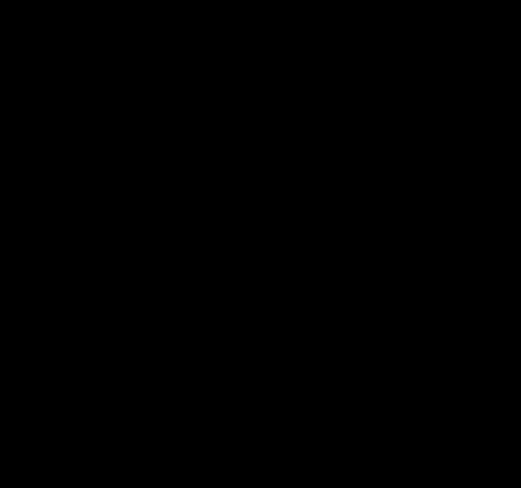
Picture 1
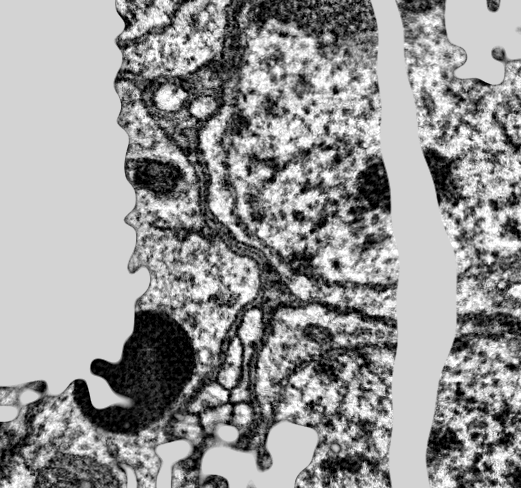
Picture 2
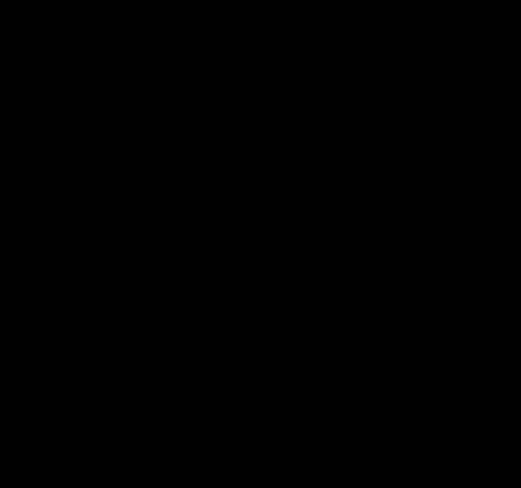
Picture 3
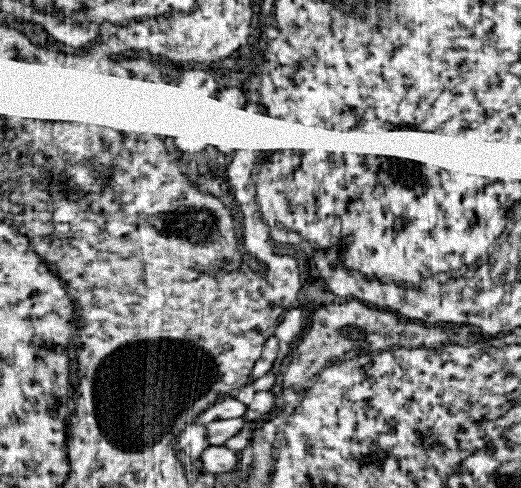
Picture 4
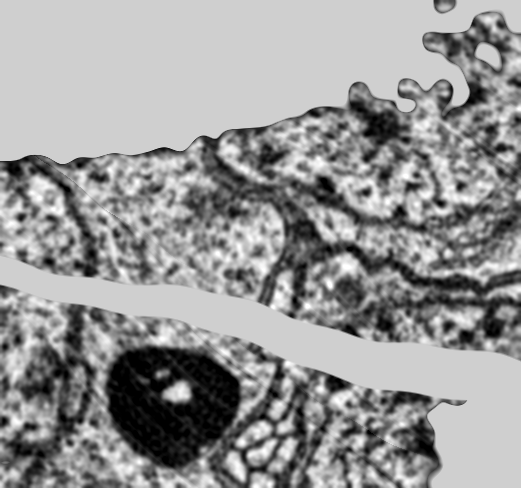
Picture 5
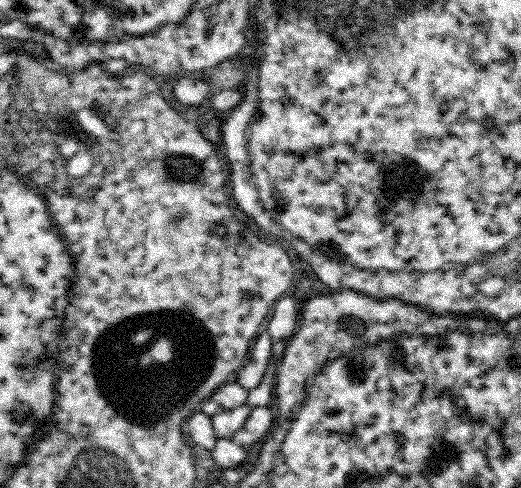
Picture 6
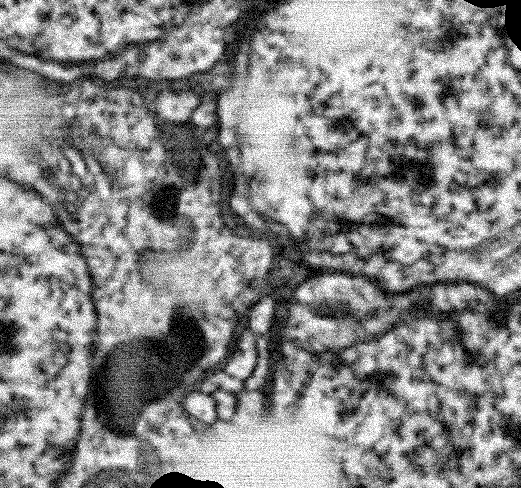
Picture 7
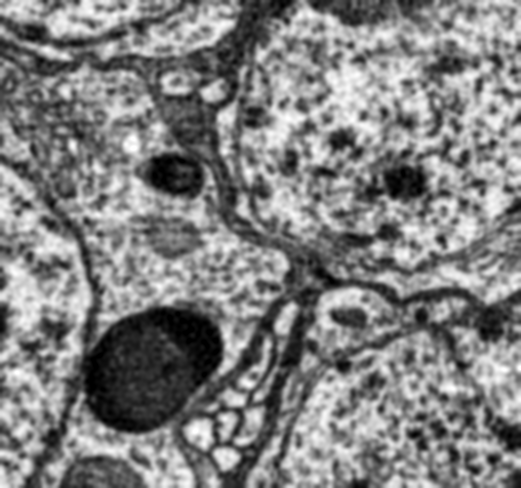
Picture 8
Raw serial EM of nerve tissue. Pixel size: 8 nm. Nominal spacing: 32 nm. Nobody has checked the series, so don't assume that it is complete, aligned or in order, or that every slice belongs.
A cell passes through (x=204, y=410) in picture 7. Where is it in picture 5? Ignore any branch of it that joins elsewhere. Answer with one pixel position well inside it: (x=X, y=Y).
(x=233, y=462)

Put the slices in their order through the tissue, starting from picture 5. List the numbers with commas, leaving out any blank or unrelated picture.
5, 6, 2, 4, 8, 7

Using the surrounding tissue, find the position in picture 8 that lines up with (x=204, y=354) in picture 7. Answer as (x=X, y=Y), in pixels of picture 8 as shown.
(x=213, y=365)

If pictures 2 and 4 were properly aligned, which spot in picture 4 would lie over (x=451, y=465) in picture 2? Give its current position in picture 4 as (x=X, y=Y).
(x=438, y=468)

